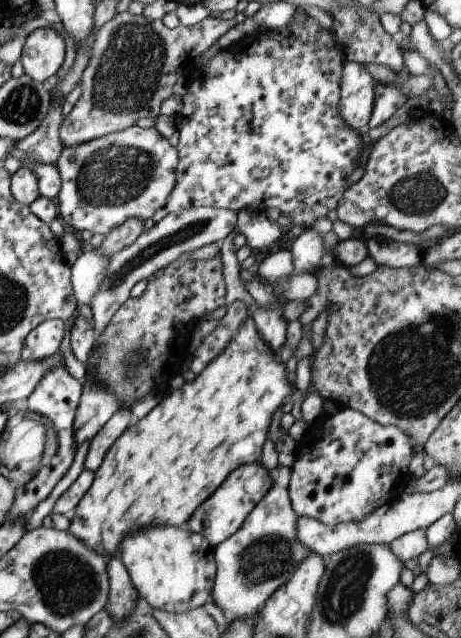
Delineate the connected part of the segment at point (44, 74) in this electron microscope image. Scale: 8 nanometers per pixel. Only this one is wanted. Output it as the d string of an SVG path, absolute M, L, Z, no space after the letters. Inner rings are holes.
M40 27L30 32L20 52L22 72L37 82L45 82L63 64L63 37L51 27Z

